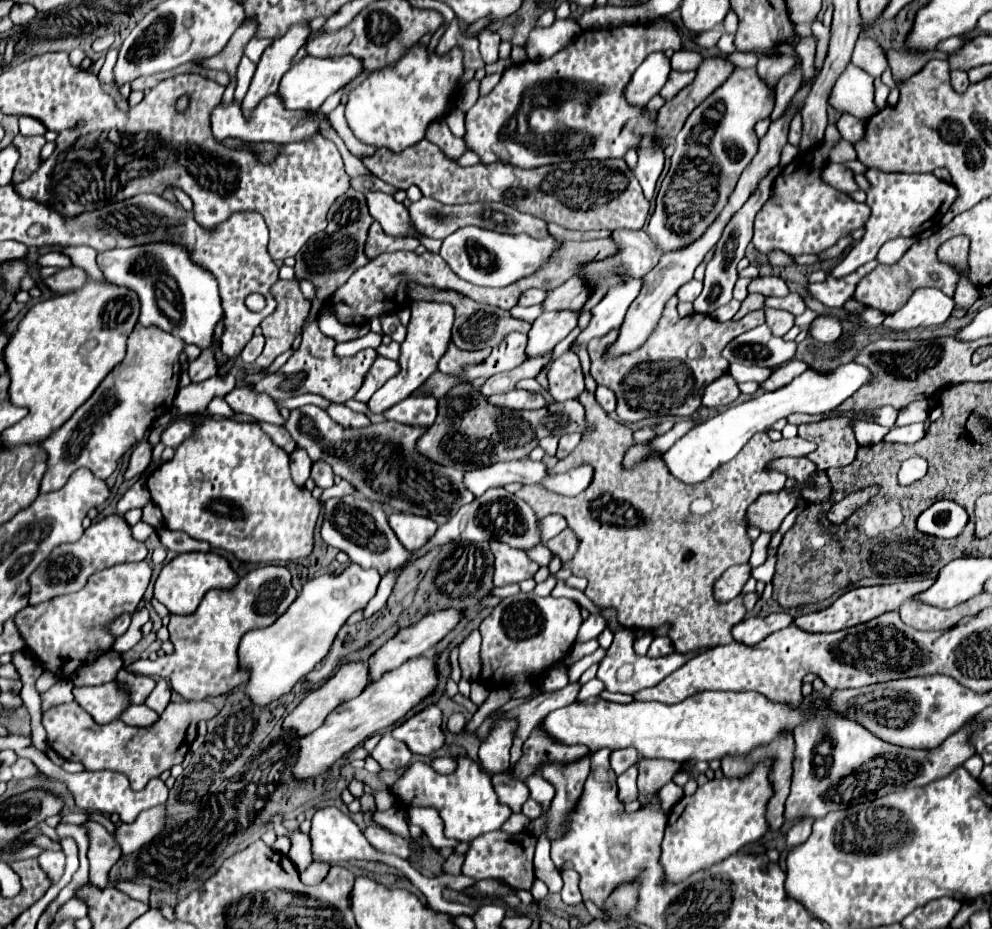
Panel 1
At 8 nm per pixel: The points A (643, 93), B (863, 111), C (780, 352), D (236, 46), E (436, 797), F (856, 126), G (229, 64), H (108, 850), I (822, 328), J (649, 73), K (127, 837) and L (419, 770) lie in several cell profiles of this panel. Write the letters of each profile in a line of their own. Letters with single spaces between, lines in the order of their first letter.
A J
B
C
D G
E L
F
H
I
K

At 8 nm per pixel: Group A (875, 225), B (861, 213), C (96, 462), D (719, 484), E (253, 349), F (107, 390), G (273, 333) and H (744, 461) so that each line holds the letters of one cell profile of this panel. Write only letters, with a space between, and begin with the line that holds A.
A
B
C F
D H
E
G

